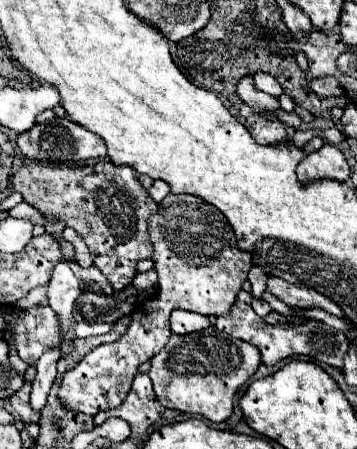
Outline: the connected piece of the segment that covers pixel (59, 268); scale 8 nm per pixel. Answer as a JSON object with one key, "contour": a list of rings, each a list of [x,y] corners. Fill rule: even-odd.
{"contour":[[[60,260],[54,266],[54,274],[48,284],[48,300],[50,300],[50,308],[58,314],[62,334],[66,334],[70,330],[74,300],[80,294],[82,294],[82,290],[80,290],[78,278],[70,270],[70,264],[66,260]]]}

